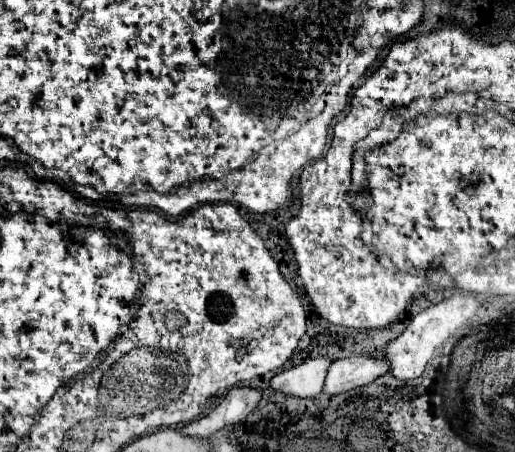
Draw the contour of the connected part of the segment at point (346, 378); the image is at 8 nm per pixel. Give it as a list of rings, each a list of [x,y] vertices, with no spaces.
[[[371,357],[337,359],[329,365],[323,393],[327,393],[327,395],[347,393],[355,387],[375,381],[377,377],[385,375],[387,371],[389,371],[389,365],[383,359],[371,359]]]

